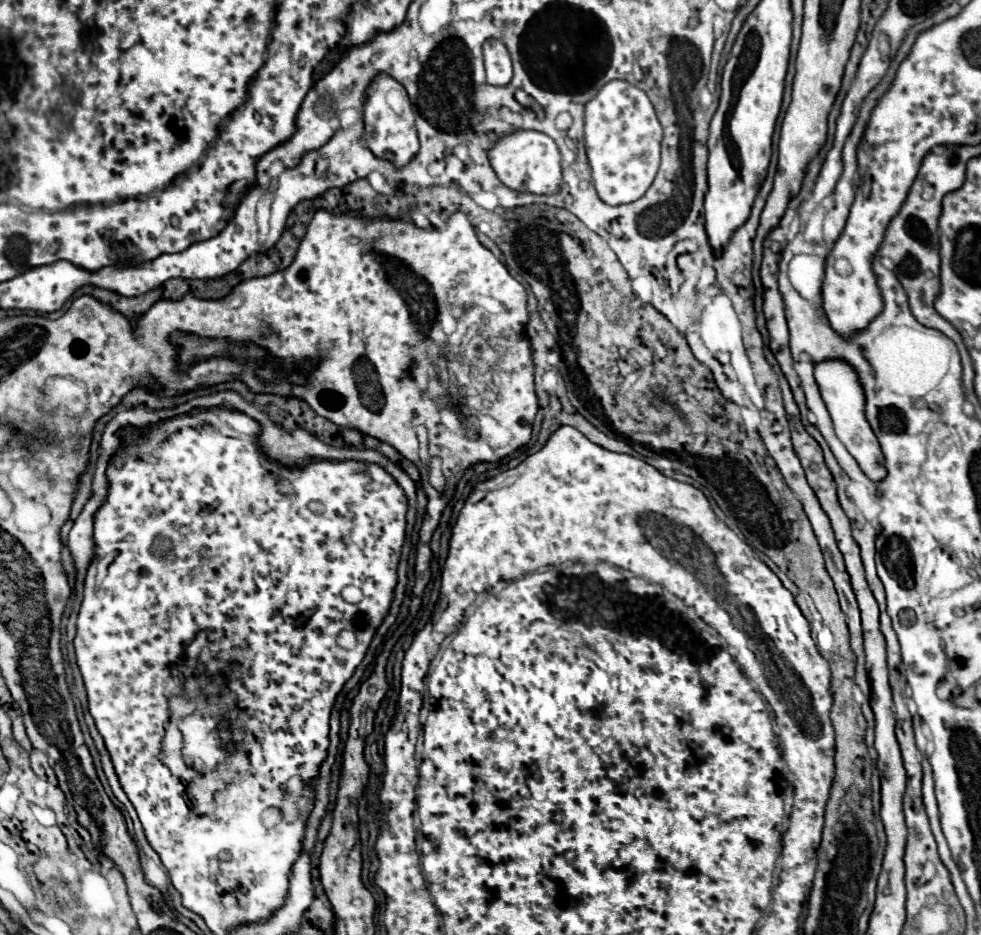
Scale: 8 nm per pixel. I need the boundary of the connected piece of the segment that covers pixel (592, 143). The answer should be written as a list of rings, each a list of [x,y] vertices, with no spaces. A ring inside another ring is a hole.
[[[610,80],[584,106],[584,142],[592,180],[602,202],[628,204],[644,196],[660,166],[662,126],[646,92],[624,80]]]

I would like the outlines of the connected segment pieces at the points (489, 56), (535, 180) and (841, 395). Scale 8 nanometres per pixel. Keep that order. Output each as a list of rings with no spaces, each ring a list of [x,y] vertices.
[[[490,38],[482,46],[484,50],[484,66],[486,66],[486,82],[494,86],[506,86],[512,80],[512,60],[510,52],[502,40]]]
[[[516,130],[500,136],[488,150],[496,176],[512,190],[532,194],[554,194],[560,188],[562,166],[556,142],[538,130]]]
[[[828,358],[828,360],[814,364],[814,378],[816,378],[816,384],[820,388],[822,400],[832,416],[836,436],[848,448],[848,452],[854,456],[854,460],[858,462],[858,466],[862,468],[862,472],[870,480],[874,480],[874,482],[882,480],[886,476],[884,454],[880,450],[876,434],[872,432],[872,428],[866,420],[866,414],[864,414],[866,398],[864,398],[864,388],[862,388],[862,382],[858,378],[858,372],[848,362],[840,360],[840,358]]]

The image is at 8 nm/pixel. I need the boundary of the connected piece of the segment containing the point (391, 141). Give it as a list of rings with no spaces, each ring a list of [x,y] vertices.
[[[376,74],[364,98],[364,142],[374,156],[386,158],[396,166],[408,164],[418,152],[414,112],[406,88],[388,74]]]

